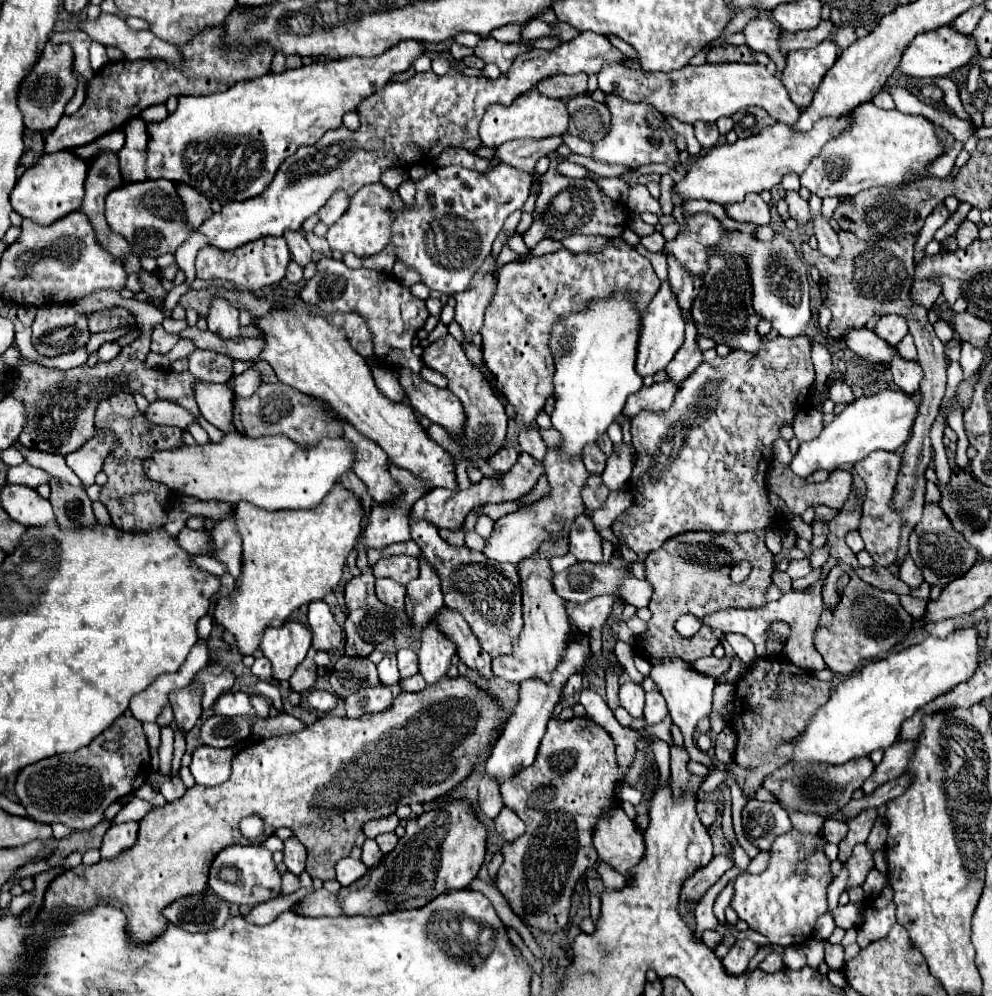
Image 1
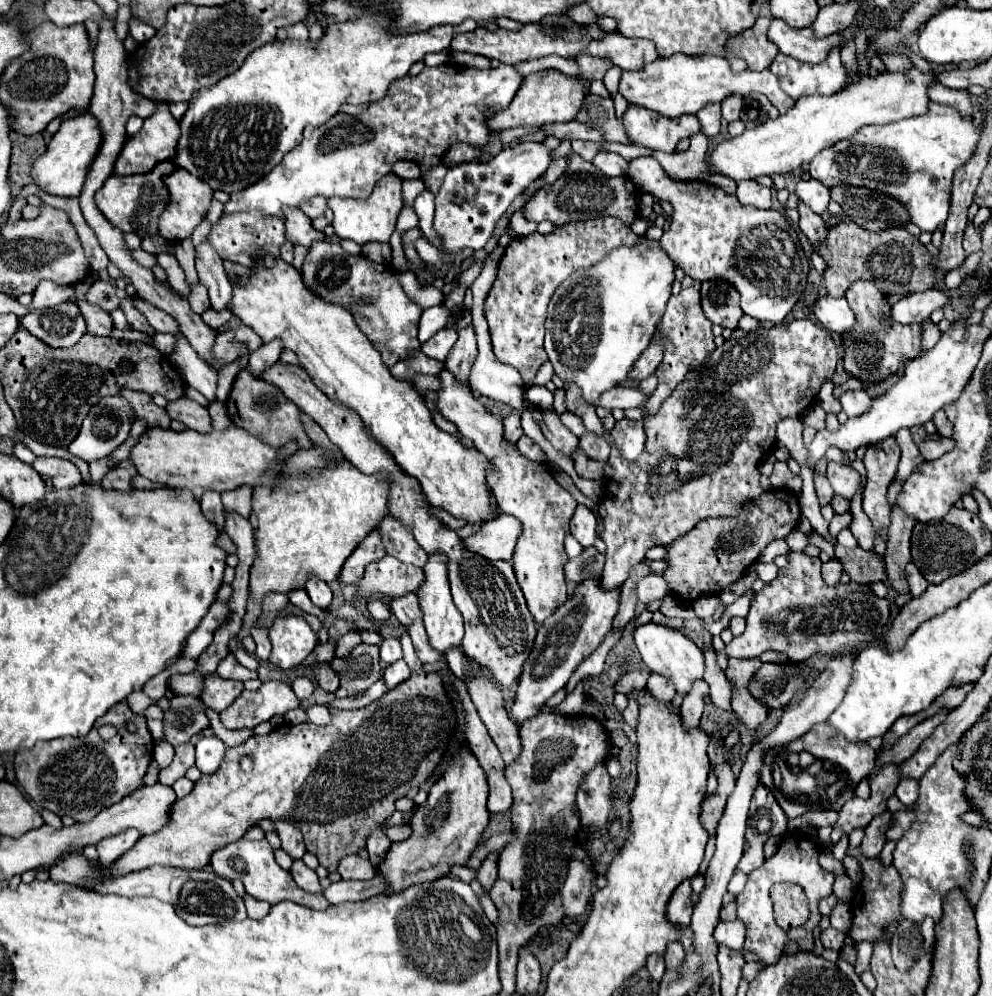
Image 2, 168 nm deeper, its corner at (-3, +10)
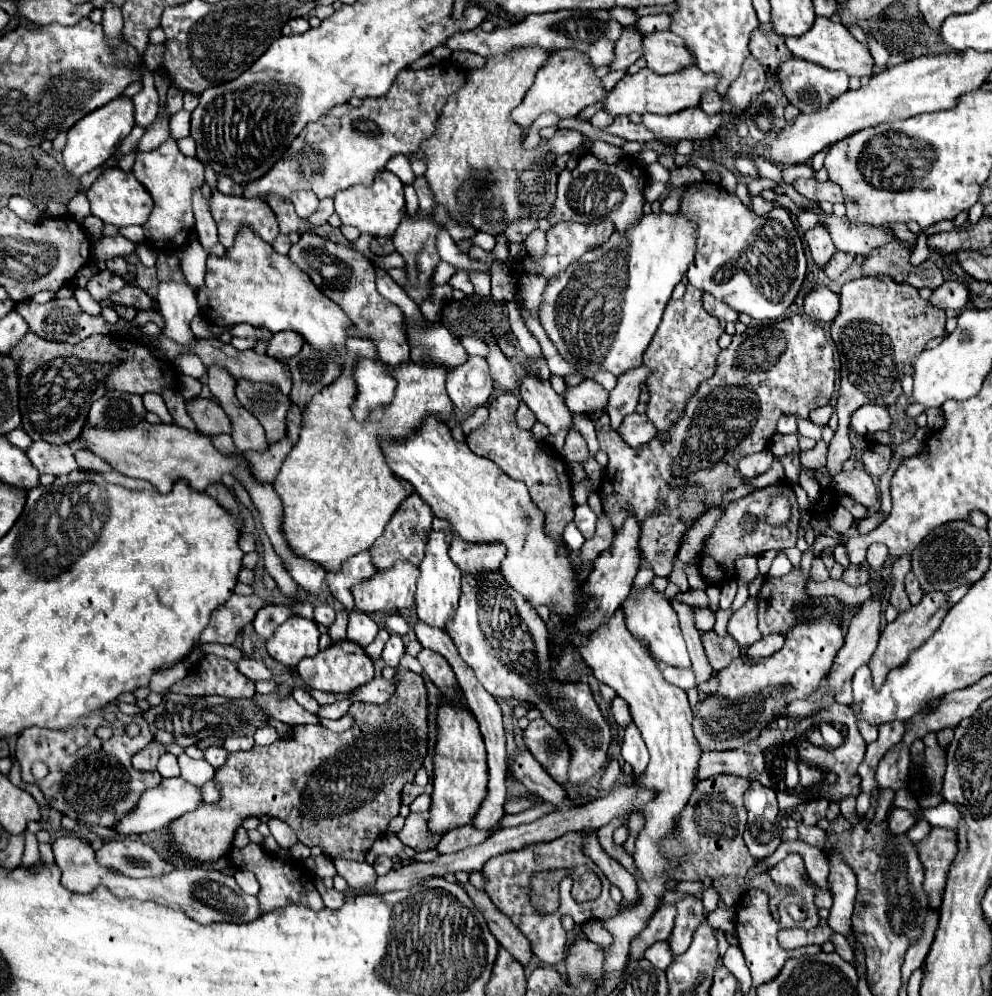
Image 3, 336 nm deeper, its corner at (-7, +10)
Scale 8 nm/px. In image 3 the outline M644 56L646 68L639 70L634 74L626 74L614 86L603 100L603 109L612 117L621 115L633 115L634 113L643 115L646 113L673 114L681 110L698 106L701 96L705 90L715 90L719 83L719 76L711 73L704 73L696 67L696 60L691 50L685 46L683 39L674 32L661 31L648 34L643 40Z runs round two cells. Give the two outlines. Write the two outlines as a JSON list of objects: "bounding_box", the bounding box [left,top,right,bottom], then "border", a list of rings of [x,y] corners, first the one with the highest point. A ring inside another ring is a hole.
[{"bounding_box":[643,31,696,75],"border":[[[657,31],[646,35],[643,48],[646,66],[656,74],[668,75],[696,67],[695,56],[674,32]]]},{"bounding_box":[603,67,719,117],"border":[[[649,67],[643,68],[634,74],[626,74],[614,86],[603,100],[603,109],[612,117],[621,115],[643,115],[646,113],[673,114],[681,110],[698,106],[701,96],[705,90],[715,90],[719,83],[719,76],[704,73],[697,67],[686,68],[681,72],[662,75]]]}]

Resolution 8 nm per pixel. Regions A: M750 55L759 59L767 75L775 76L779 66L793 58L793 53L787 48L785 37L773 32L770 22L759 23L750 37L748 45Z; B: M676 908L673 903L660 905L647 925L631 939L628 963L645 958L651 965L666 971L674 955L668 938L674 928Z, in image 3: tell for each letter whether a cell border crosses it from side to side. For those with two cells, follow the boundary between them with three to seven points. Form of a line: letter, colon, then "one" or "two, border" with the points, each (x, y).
A: one
B: two, border (667, 941), (664, 939), (655, 941), (643, 953), (644, 957)

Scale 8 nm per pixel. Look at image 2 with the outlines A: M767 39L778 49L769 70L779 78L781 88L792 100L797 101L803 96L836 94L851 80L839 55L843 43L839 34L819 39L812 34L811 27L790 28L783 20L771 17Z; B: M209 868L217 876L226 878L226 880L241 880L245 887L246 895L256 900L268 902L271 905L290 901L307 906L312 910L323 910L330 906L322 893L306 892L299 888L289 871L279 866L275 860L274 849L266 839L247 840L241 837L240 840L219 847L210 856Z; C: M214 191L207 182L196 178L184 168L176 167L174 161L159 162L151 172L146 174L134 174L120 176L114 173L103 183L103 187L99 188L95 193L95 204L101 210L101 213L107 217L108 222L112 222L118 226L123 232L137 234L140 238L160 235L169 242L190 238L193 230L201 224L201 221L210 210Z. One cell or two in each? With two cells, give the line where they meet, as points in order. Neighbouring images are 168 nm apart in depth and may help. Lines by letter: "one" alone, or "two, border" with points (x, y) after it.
A: two, border (839, 47), (832, 47), (818, 62), (803, 61), (784, 53), (778, 53)
B: one
C: two, border (176, 167), (164, 179), (170, 194), (170, 201), (158, 217), (158, 234)

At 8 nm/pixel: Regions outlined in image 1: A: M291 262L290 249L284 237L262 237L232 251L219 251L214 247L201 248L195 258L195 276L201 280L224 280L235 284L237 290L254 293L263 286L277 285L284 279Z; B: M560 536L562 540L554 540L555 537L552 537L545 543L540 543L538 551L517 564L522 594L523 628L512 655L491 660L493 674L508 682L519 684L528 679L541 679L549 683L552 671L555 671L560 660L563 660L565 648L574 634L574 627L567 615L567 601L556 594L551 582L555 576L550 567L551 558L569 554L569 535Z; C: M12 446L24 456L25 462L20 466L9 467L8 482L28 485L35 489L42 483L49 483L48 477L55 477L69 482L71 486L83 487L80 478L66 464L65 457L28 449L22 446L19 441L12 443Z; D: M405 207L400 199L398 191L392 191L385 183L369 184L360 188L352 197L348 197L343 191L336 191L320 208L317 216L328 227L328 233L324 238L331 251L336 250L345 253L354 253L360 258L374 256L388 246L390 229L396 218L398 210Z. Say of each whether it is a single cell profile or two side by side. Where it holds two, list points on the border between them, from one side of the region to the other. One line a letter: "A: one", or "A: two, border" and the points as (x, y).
A: one
B: one
C: two, border (25, 462), (39, 467), (48, 476)
D: two, border (350, 197), (345, 210), (329, 226)

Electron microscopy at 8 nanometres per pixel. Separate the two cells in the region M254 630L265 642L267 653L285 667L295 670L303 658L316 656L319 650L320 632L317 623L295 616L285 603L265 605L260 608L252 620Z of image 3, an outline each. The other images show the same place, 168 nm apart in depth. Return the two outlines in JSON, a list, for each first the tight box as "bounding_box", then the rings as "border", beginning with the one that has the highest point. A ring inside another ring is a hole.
[{"bounding_box":[252,603,293,641],"border":[[[285,603],[265,605],[256,612],[252,625],[256,633],[261,637],[261,640],[265,641],[273,635],[273,632],[275,632],[279,625],[283,624],[287,618],[293,615],[293,612]]]},{"bounding_box":[266,616,320,670],"border":[[[291,616],[266,639],[267,653],[285,667],[295,670],[303,658],[316,656],[320,632],[317,623],[300,616]]]}]

